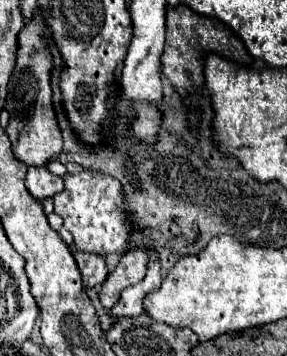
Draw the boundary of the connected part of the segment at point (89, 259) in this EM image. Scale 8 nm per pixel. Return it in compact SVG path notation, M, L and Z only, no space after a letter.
M74 252L74 260L78 264L78 270L82 274L82 284L84 288L94 288L104 282L108 268L104 266L104 258L98 254L88 254L88 252Z

